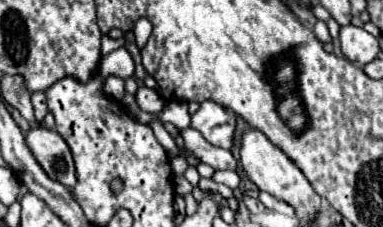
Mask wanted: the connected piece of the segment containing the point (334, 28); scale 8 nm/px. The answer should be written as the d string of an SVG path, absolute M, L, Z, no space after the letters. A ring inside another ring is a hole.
M333 18L327 21L326 24L332 38L332 44L334 47L333 53L336 54L337 56L343 56L342 51L341 51L340 41L339 41L340 26Z

